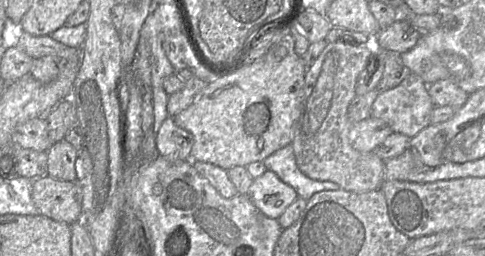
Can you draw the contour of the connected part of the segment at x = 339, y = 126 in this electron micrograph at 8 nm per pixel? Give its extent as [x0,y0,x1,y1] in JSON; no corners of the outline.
[291,41,385,193]

